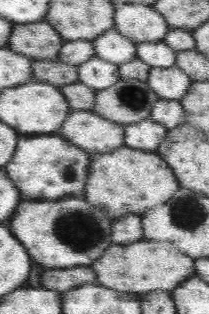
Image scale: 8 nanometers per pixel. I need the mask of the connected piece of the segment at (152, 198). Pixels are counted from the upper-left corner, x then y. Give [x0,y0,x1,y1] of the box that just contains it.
[84,147,178,217]

